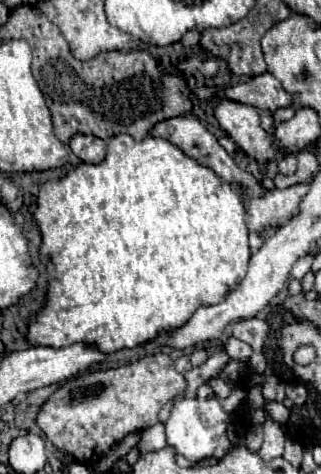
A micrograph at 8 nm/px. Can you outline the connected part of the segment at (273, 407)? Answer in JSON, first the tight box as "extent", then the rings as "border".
{"extent":[264,400,290,424],"border":[[[266,400],[264,411],[275,421],[284,424],[290,417],[290,410],[288,410],[283,403]]]}

